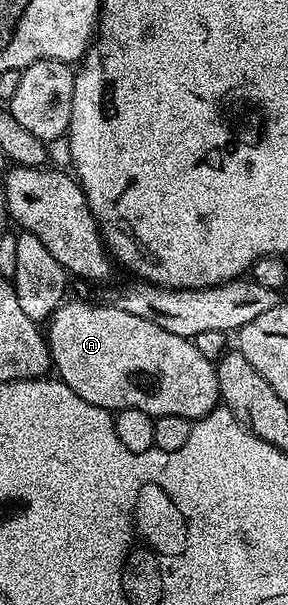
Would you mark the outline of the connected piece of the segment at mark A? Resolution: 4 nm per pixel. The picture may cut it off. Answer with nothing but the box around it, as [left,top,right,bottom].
[46,300,221,419]

